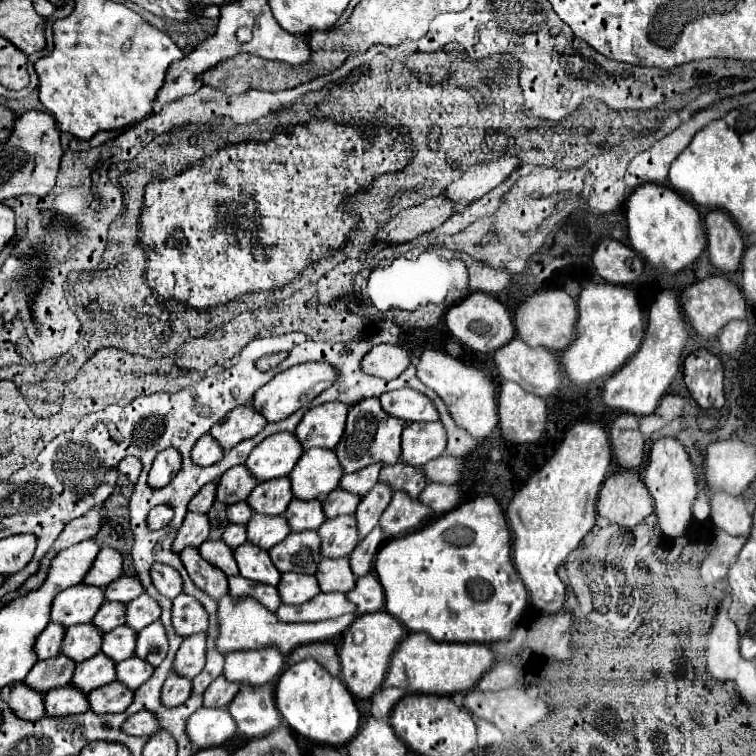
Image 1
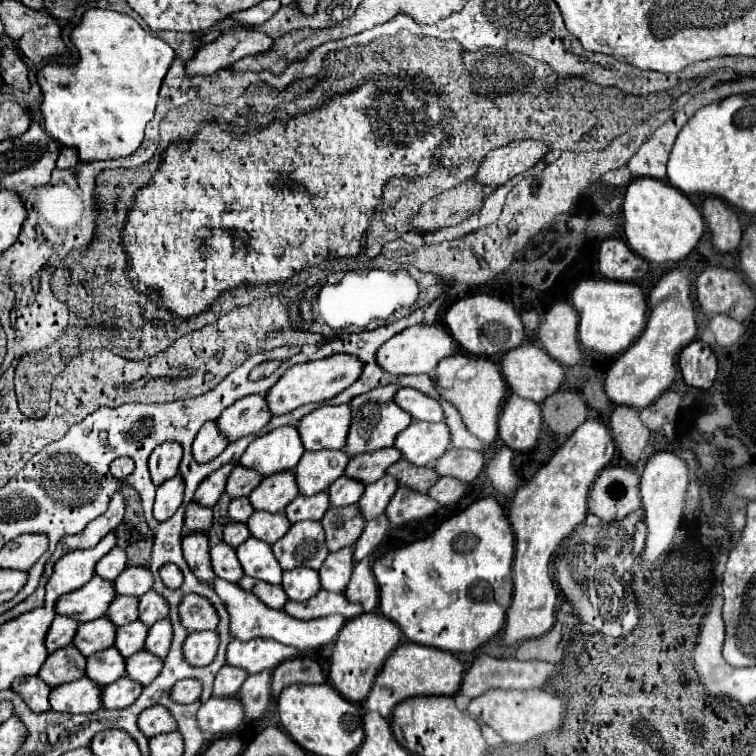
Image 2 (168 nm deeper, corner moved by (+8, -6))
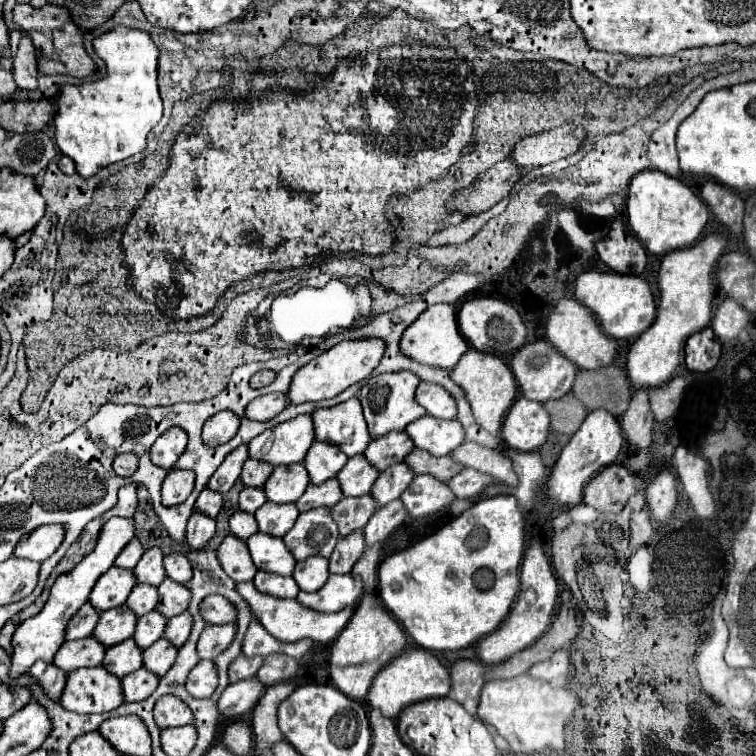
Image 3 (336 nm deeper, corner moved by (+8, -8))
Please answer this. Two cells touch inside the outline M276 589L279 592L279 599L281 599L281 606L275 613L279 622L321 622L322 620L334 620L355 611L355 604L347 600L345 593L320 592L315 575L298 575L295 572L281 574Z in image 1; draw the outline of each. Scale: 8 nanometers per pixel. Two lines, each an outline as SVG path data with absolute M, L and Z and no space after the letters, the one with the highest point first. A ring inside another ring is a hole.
M281 574L276 585L281 604L300 605L309 602L320 592L315 575Z
M319 592L309 602L300 605L281 604L276 617L283 623L314 623L334 620L355 611L355 604L347 600L345 593Z

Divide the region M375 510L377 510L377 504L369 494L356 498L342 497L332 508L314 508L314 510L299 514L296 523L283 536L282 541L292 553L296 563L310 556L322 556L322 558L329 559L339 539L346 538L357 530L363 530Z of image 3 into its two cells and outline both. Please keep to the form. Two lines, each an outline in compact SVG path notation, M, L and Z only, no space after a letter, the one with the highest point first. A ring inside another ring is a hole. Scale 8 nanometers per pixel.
M366 494L356 498L342 497L330 509L331 518L337 525L339 539L346 538L357 530L363 530L372 514L377 510L375 500Z
M314 508L298 515L296 523L282 541L296 563L310 556L329 559L339 541L339 532L329 508Z

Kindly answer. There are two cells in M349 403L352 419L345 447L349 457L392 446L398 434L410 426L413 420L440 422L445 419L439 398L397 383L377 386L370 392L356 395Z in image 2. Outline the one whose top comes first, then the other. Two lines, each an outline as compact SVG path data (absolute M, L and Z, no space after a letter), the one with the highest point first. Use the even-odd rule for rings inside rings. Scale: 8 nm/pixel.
M397 383L377 386L370 392L356 395L349 402L352 419L345 447L346 454L349 457L392 446L398 434L401 434L402 430L410 426L413 421L411 414L407 414L406 410L398 406L394 399L401 388L403 387Z
M401 388L394 399L407 414L411 414L413 420L440 422L445 419L439 398L430 397L415 388Z

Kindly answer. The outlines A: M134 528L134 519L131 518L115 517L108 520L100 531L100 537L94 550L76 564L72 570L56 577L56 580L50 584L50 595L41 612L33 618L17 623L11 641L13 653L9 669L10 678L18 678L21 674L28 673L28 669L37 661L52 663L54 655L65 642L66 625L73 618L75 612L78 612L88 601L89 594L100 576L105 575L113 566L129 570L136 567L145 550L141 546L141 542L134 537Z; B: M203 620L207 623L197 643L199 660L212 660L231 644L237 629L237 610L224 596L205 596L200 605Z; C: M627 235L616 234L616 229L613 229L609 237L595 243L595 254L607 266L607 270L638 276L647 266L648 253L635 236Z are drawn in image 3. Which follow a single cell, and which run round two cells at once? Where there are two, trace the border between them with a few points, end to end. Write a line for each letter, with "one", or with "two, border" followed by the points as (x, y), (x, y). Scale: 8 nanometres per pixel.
A: two, border (133, 536), (119, 552), (113, 565)
B: two, border (234, 622), (229, 621), (227, 623), (207, 625)
C: one

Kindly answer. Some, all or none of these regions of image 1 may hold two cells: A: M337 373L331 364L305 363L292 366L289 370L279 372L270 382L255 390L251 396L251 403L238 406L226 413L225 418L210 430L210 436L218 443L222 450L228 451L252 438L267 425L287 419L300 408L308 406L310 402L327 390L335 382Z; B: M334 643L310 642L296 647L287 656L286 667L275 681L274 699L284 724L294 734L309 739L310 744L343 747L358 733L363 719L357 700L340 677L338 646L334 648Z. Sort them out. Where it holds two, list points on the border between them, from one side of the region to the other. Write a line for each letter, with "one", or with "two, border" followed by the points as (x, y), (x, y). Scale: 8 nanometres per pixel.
A: two, border (251, 403), (258, 413), (267, 422)
B: two, border (286, 666), (300, 659), (312, 658), (316, 659), (333, 675), (339, 676)

